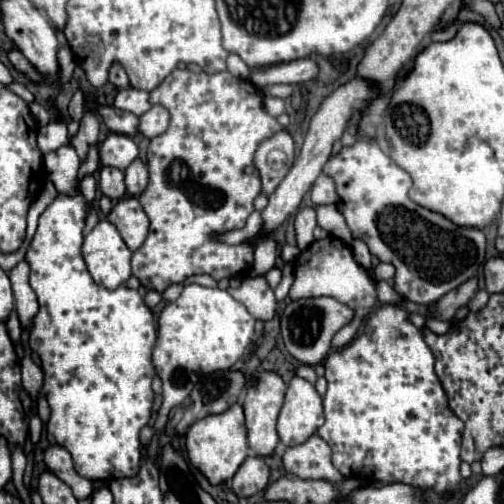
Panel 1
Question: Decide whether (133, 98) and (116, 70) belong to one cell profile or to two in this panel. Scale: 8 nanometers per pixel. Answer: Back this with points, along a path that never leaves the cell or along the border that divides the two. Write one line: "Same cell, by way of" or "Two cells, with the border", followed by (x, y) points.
Two cells, with the border (116, 91), (131, 88)

